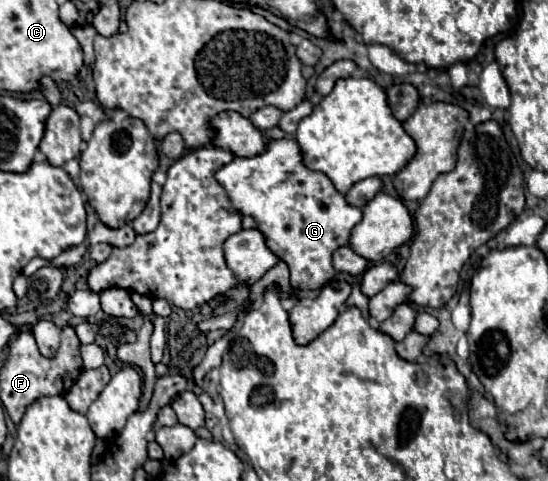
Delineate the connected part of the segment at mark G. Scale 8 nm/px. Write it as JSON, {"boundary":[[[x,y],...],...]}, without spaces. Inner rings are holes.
{"boundary":[[[277,139],[269,141],[265,151],[255,157],[235,157],[231,163],[219,167],[215,171],[215,179],[223,185],[231,207],[229,211],[237,211],[239,215],[251,215],[257,221],[257,229],[263,233],[267,247],[283,259],[291,271],[291,285],[297,289],[319,289],[335,277],[335,269],[331,267],[331,255],[335,247],[343,247],[349,241],[351,229],[361,219],[361,209],[351,207],[345,197],[333,187],[327,175],[319,171],[311,171],[301,163],[299,145],[293,139]]]}

